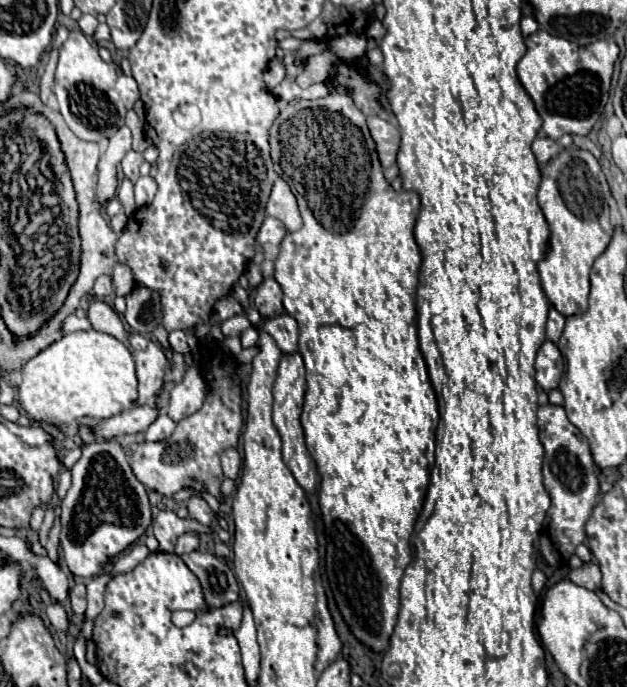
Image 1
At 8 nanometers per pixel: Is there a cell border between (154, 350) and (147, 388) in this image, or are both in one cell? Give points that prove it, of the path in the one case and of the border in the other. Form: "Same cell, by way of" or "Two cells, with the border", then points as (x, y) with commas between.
Same cell, by way of (151, 369)

